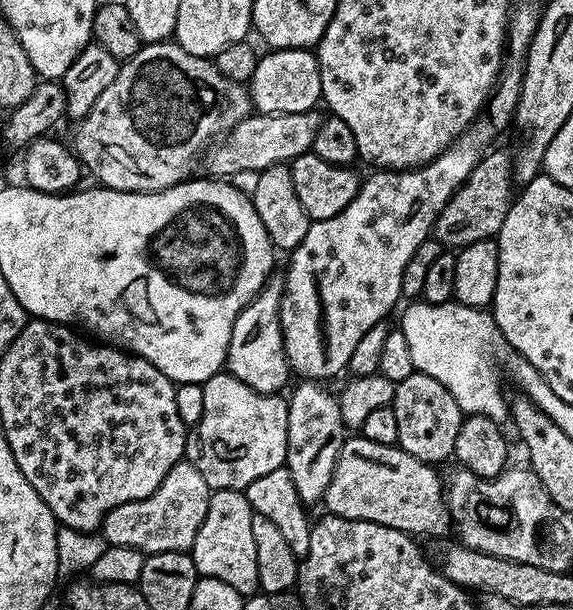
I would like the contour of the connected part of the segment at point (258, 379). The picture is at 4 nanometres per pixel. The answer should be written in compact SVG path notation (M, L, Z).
M272 274L253 301L238 314L233 324L233 333L230 335L230 345L227 350L225 367L228 374L245 381L251 389L256 389L266 395L282 392L288 386L289 377L291 378L280 323L280 301L283 299L284 282L282 274Z

